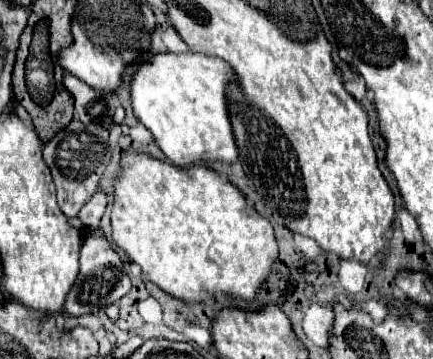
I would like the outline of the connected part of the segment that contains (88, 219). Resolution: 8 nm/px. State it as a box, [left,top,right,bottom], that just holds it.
[78,192,106,228]

